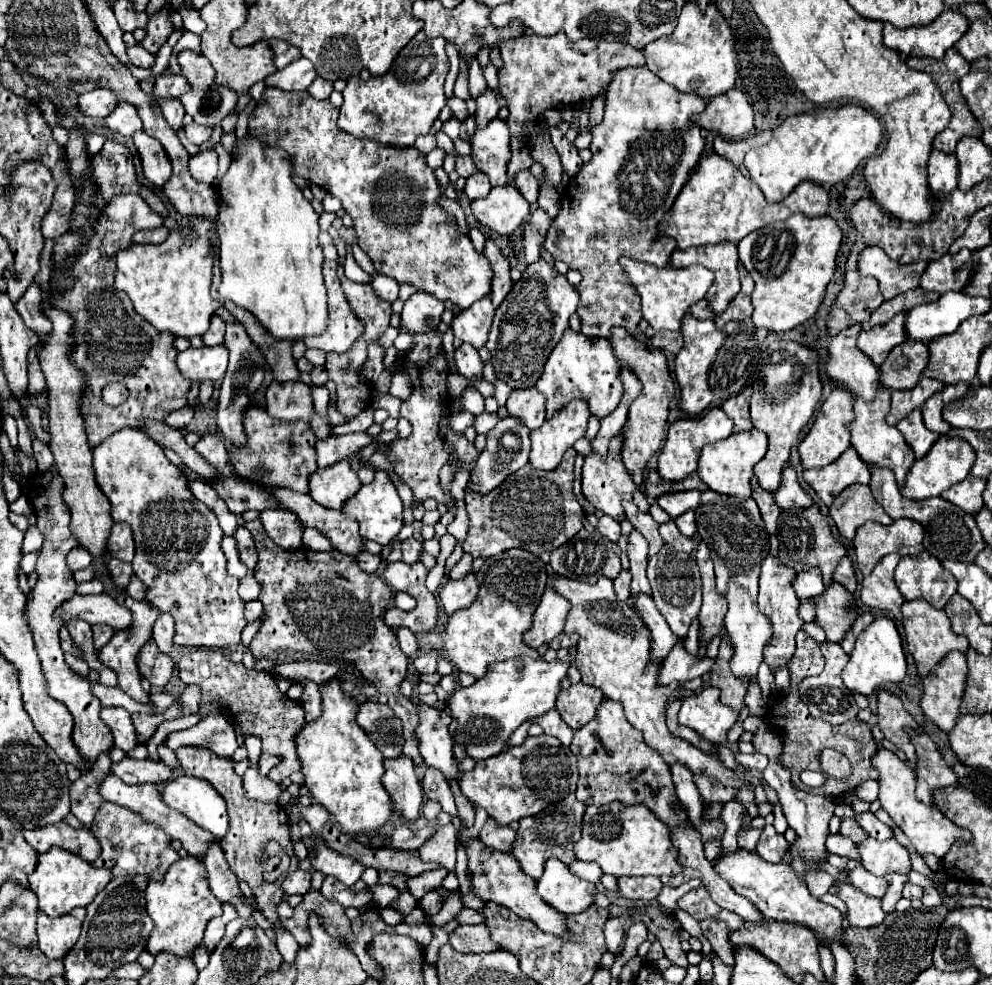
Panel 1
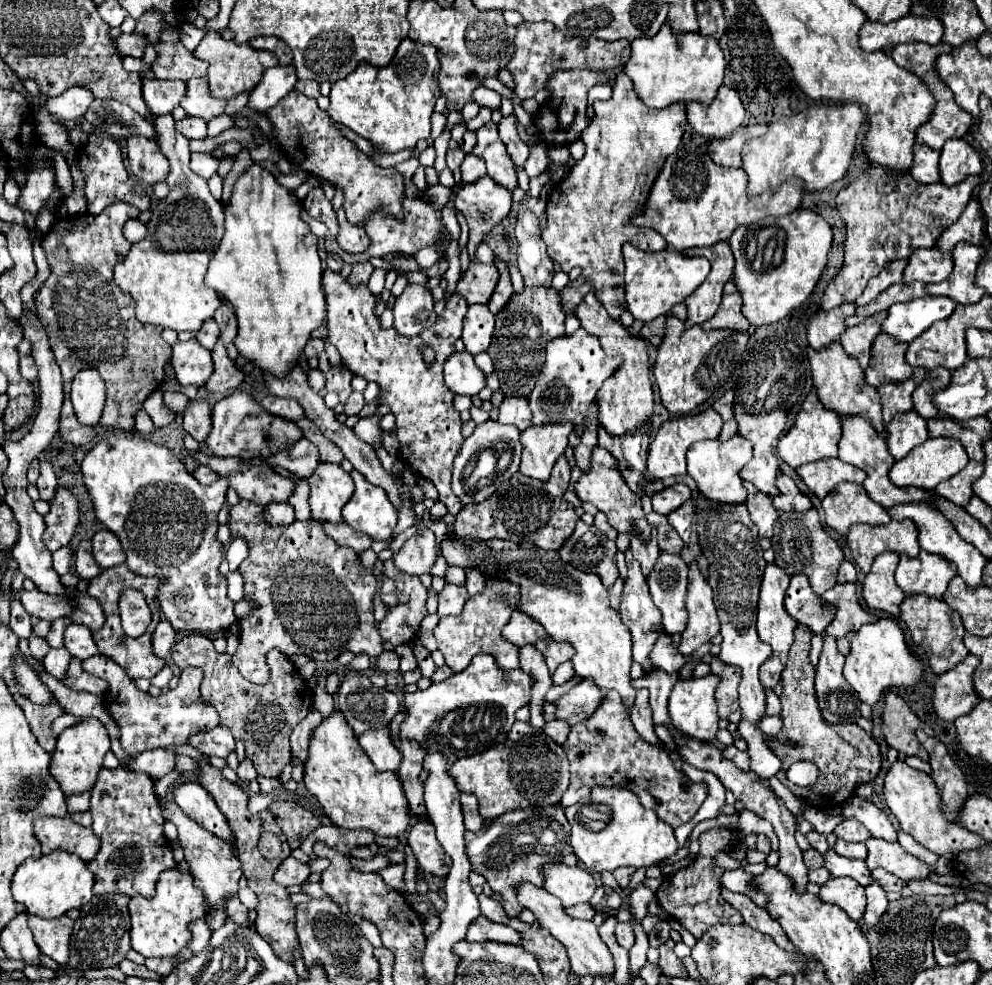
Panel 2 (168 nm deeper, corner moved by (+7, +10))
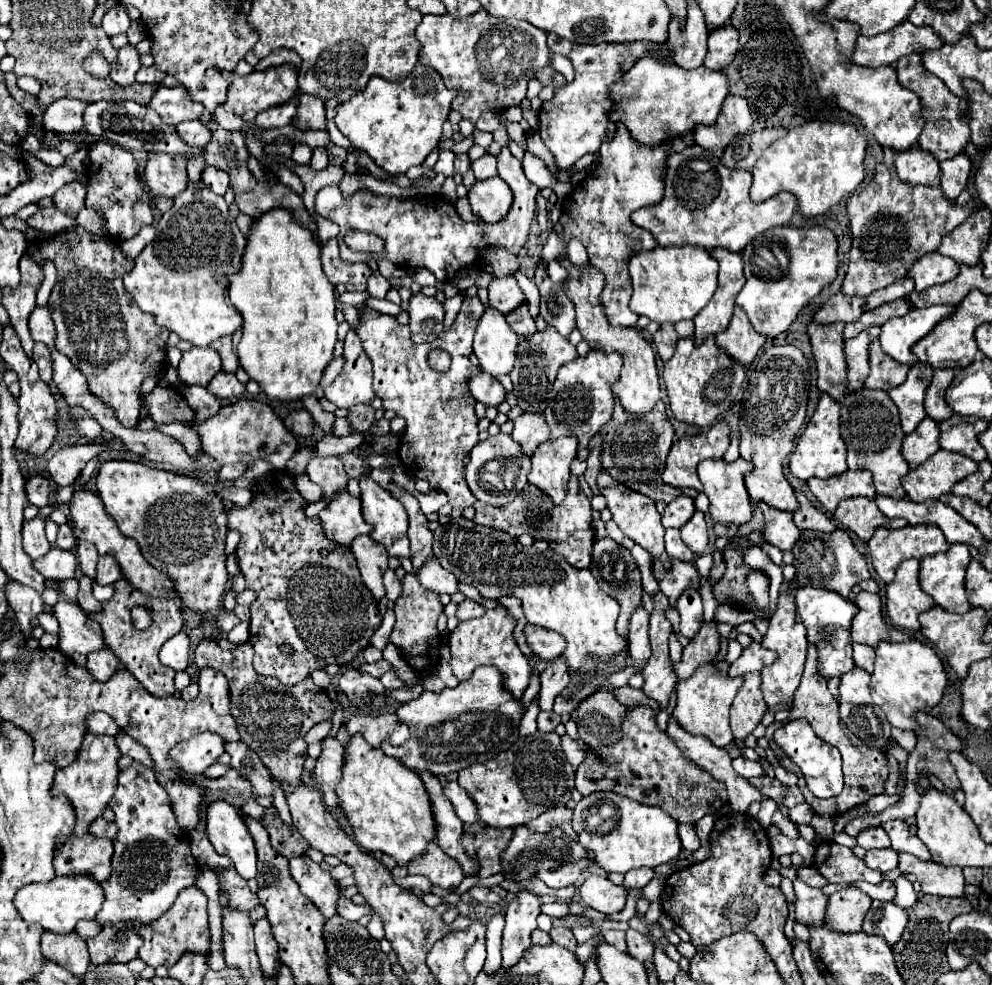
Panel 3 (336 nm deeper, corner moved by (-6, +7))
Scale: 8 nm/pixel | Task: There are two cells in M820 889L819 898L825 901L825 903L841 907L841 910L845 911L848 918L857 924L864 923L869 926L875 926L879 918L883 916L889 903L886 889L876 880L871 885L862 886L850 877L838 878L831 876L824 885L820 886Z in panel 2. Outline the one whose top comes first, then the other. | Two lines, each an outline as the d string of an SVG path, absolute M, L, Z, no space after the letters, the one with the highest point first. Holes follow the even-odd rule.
M832 877L820 886L819 898L825 903L838 905L848 918L857 924L862 923L867 908L865 886L850 877Z
M874 880L871 885L865 886L865 894L867 908L864 912L862 923L875 926L888 907L887 892L878 881Z

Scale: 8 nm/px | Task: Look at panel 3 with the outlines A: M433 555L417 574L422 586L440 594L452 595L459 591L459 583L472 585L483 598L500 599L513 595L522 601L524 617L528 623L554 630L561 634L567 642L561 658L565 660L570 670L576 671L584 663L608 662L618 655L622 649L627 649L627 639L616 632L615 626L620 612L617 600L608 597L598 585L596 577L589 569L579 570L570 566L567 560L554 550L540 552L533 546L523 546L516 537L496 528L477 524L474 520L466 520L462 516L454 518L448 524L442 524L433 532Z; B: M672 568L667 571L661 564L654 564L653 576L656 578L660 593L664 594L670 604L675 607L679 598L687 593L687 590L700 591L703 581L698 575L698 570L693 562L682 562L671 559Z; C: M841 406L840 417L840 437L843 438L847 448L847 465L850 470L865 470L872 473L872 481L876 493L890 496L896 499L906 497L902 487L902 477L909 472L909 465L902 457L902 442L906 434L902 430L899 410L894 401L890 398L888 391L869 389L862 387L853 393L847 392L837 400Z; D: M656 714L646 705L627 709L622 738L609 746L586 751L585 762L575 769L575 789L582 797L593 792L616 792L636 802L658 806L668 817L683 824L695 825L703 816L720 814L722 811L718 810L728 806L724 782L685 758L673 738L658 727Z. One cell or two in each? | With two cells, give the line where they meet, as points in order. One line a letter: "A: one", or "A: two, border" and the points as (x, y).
A: two, border (433, 554), (436, 560), (459, 582)
B: one
C: one
D: one

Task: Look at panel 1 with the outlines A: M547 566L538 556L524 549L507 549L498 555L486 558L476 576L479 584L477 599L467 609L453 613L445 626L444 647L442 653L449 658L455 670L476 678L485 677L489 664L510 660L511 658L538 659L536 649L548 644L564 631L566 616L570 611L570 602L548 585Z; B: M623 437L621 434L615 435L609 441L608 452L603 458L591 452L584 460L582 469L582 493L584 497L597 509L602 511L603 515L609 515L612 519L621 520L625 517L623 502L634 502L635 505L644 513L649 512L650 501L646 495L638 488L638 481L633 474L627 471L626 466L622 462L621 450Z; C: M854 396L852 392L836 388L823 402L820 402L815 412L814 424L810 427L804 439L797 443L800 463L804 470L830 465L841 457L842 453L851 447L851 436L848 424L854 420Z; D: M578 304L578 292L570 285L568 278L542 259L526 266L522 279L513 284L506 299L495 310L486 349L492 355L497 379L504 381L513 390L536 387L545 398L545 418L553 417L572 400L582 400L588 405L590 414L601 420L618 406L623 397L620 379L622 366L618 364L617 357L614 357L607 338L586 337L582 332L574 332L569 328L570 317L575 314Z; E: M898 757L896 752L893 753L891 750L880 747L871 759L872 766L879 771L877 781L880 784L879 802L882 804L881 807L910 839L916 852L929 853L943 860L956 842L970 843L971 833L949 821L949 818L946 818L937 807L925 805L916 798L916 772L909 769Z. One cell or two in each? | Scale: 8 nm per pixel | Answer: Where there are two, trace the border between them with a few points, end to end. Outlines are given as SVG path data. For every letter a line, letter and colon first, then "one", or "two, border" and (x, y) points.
A: two, border (548, 585), (539, 598), (531, 624), (521, 635), (521, 640), (535, 649)
B: one
C: one
D: two, border (568, 327), (547, 356), (535, 386)
E: one

